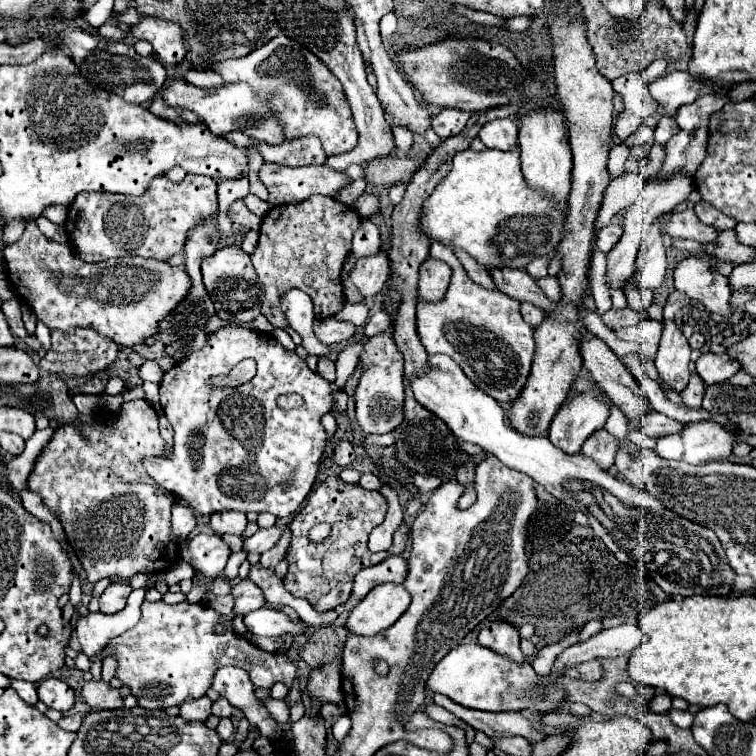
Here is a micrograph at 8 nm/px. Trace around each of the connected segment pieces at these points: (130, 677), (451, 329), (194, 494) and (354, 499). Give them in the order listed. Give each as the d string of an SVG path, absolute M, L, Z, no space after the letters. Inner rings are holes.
M145 601L141 609L141 621L111 643L117 649L117 677L131 687L131 693L145 709L167 709L203 697L213 683L215 671L225 665L245 669L253 685L259 689L271 689L277 681L291 687L295 681L297 667L285 653L265 653L245 637L239 637L233 629L227 629L223 635L215 635L213 627L217 621L225 623L225 617L207 603L183 601L167 605L163 601Z
M437 241L431 243L429 255L447 261L453 269L453 277L441 301L417 303L417 333L423 347L429 355L449 355L481 391L499 403L515 401L529 377L535 351L533 329L523 321L519 311L521 301L473 283L453 251Z
M217 329L209 335L203 349L189 353L183 361L169 369L161 383L159 395L163 411L175 429L175 455L159 467L147 467L147 473L175 497L189 503L197 513L211 515L215 511L243 511L243 513L273 513L277 517L293 515L309 495L319 459L323 455L327 433L321 417L333 407L331 383L313 373L307 363L295 353L287 351L273 335L253 329ZM241 359L255 359L257 375L241 387L213 387L211 377L227 375ZM299 393L303 405L299 409L279 409L277 397Z
M327 477L307 499L305 507L297 513L291 525L291 545L287 549L287 575L283 577L285 589L299 599L307 599L315 611L329 611L337 605L343 605L353 589L355 575L371 565L381 563L391 555L401 555L407 547L409 527L399 525L393 537L391 549L383 553L371 553L367 539L373 527L381 525L387 515L387 501L379 491L367 491L359 485L343 483L339 477ZM317 523L329 523L331 533L321 543L309 539L309 529Z

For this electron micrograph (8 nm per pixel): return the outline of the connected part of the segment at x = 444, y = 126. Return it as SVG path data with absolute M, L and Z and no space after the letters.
M443 109L439 115L435 115L431 119L431 129L441 139L447 139L447 137L457 135L459 131L463 131L463 127L465 127L469 117L471 117L469 113L463 113L459 109Z

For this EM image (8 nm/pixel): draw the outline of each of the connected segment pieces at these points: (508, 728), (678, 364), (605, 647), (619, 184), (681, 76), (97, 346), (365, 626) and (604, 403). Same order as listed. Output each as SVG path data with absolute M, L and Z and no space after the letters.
M435 693L433 701L451 711L455 717L465 721L477 731L483 731L487 737L503 739L503 737L525 737L529 743L539 743L547 739L547 733L537 731L529 719L525 719L521 713L487 713L487 711L475 711L467 707L459 707L449 697L443 697L441 693Z
M673 291L665 305L665 327L663 337L659 343L655 367L659 373L661 389L665 391L677 391L681 393L689 383L689 339L683 335L683 331L675 325L675 313L683 307L685 295L679 291Z
M633 623L603 629L591 639L575 643L565 653L561 653L555 659L553 671L563 671L567 667L579 665L583 661L593 661L599 657L619 657L619 655L629 657L631 651L635 651L635 647L639 647L645 639L647 639L645 633L639 631L639 627Z
M625 173L619 179L613 179L613 183L607 187L607 193L605 193L599 217L597 217L595 231L605 227L607 223L611 223L611 217L617 215L621 209L635 203L643 185L645 185L643 173Z
M673 71L667 73L665 77L659 77L651 83L651 95L659 101L661 109L659 115L669 115L673 117L675 107L679 107L679 103L691 103L695 101L699 95L697 91L703 87L705 83L701 83L699 79L689 79L687 71Z
M71 327L69 331L51 331L51 349L41 357L39 367L43 371L61 375L61 377L85 377L85 375L95 375L103 371L107 365L111 365L117 359L119 345L105 335L99 335L93 329L83 329L83 327Z
M379 585L357 603L347 619L349 635L371 637L391 627L409 607L411 597L403 585Z
M599 387L587 393L575 393L557 411L549 429L549 441L571 455L579 453L585 439L605 425L609 409L611 399Z

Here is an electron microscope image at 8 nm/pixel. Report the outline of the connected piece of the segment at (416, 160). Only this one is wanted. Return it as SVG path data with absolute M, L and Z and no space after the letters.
M391 155L381 161L371 161L365 165L367 181L371 185L387 185L387 183L409 183L411 175L425 163L427 155L411 155L411 159L401 159L399 155Z

